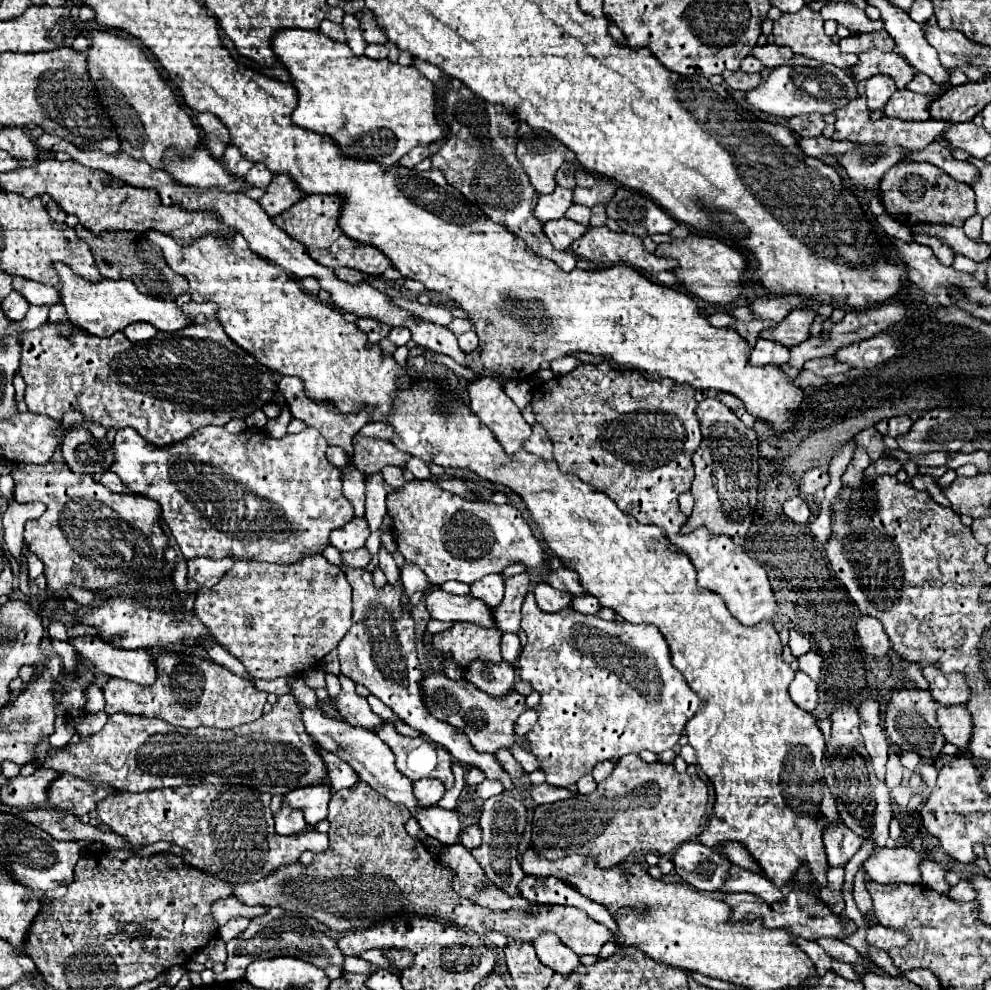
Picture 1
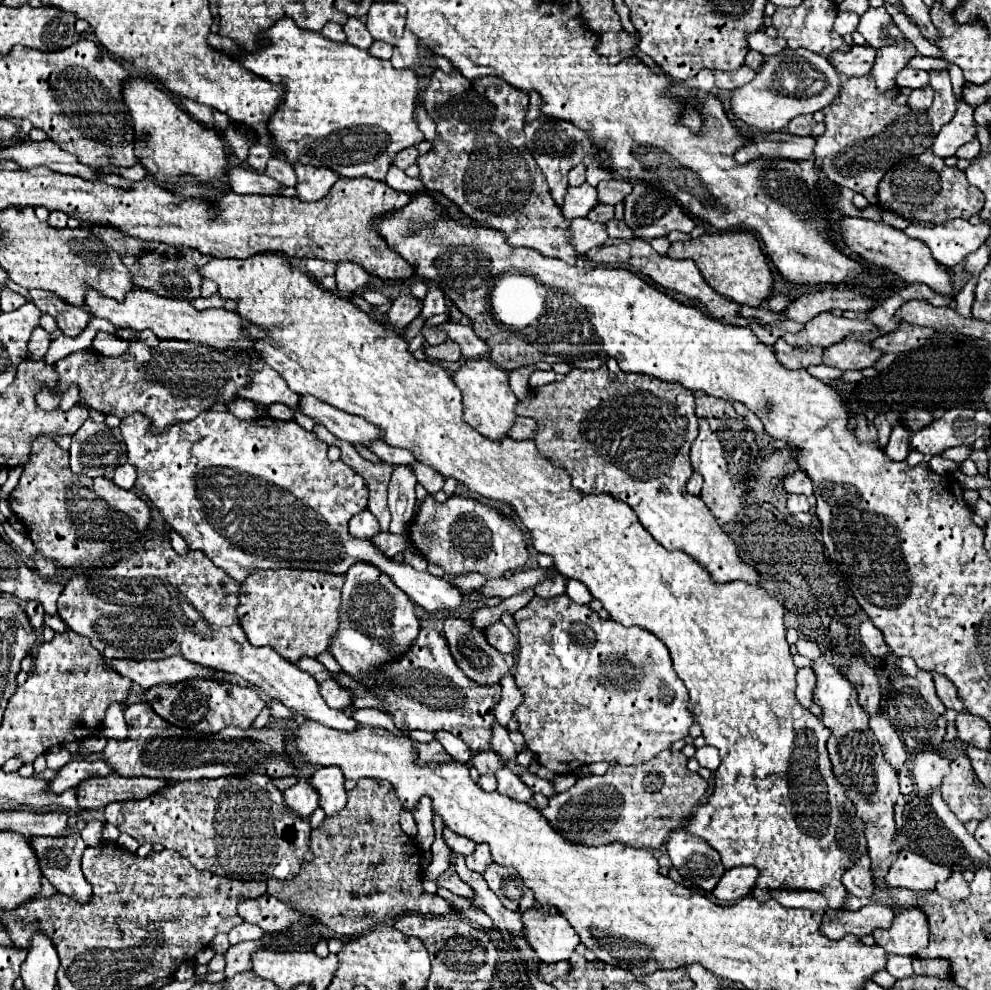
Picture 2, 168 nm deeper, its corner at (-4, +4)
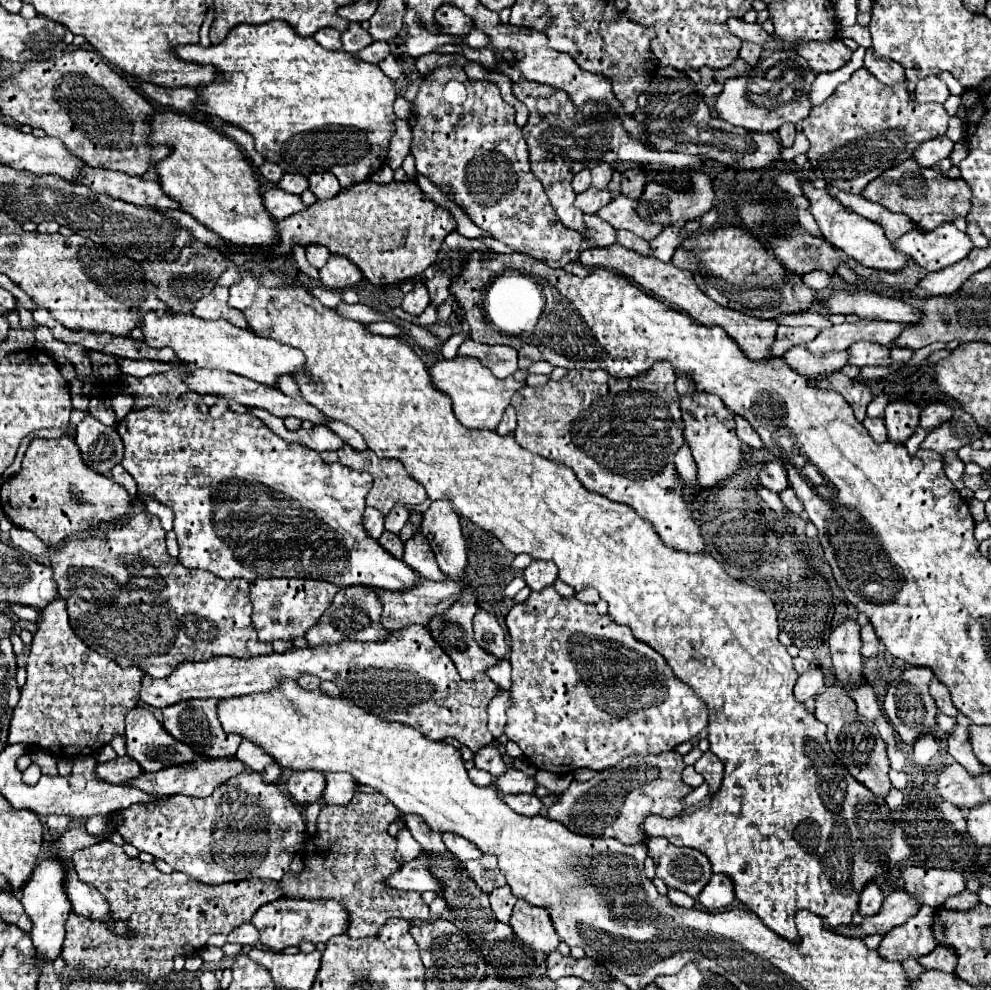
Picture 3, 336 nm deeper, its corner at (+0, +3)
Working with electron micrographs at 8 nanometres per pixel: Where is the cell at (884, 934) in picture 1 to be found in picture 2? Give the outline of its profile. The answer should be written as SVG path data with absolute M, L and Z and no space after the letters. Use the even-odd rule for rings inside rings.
M906 908L896 914L888 930L876 930L872 936L888 954L916 956L920 948L928 946L928 920L920 908Z

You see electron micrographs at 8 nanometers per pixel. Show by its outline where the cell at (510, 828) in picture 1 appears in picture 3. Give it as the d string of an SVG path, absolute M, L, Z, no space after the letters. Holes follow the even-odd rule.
M504 885L504 887L500 887L500 889L494 889L488 897L490 897L490 907L492 907L494 915L496 915L502 923L508 923L510 913L512 913L512 907L514 907L514 903L518 901L518 897L508 889L508 885Z

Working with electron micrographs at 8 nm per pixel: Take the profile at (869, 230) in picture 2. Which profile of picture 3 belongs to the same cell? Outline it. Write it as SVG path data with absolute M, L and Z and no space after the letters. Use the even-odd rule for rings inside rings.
M804 181L802 189L804 189L804 195L812 203L810 213L814 215L826 241L830 241L832 245L842 249L846 255L850 255L864 267L898 273L910 265L910 261L908 261L908 257L904 257L904 253L898 253L896 249L892 249L892 243L888 241L888 237L884 237L884 229L880 229L880 225L876 225L874 221L868 221L866 217L860 217L856 213L848 213L848 209L844 205L840 205L826 189L816 189L810 181Z

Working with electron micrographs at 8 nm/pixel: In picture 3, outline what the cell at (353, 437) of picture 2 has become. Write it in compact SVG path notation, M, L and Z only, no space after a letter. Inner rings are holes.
M192 369L192 375L186 377L186 383L190 385L190 389L194 393L212 393L212 395L222 395L226 399L236 399L242 405L248 407L258 407L258 409L266 409L276 417L296 417L300 421L310 421L314 425L326 425L330 419L318 411L314 405L306 403L302 397L288 397L278 389L268 389L266 385L260 385L258 381L248 381L246 377L236 377L234 373L228 371L218 371L218 369Z

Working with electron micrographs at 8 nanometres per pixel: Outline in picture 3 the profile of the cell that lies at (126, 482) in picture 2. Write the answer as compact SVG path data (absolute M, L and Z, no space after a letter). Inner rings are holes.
M114 465L112 467L112 479L118 485L122 485L130 493L130 497L136 497L136 481L132 481L132 475L122 465Z

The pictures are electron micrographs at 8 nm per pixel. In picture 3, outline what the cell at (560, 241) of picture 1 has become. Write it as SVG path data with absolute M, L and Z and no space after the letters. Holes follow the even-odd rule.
M584 215L586 225L586 243L588 247L608 247L616 243L616 231L610 223L602 221L598 215Z

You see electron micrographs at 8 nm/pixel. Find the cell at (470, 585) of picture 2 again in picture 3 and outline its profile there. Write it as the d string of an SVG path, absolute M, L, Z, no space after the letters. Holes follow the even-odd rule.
M416 533L414 537L410 537L404 543L404 557L402 561L406 561L412 569L416 569L416 573L422 579L430 579L430 581L450 581L448 575L444 575L440 571L440 567L436 565L432 547L428 545L428 539L422 533Z

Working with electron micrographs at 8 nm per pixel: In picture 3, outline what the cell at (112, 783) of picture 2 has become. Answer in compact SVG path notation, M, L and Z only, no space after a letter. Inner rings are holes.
M234 757L232 759L216 759L216 761L196 761L196 763L188 763L188 765L168 767L168 769L162 769L160 773L140 773L140 777L134 777L132 781L124 781L122 785L132 785L132 787L152 793L156 797L174 795L174 793L182 793L182 795L190 795L190 797L208 797L216 785L224 783L232 775L246 771L246 769L248 767Z

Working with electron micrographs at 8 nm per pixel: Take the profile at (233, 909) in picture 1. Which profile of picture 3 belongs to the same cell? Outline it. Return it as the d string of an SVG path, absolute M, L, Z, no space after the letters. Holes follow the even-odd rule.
M280 899L272 901L272 905L264 905L264 909L256 911L252 917L252 925L260 931L260 941L272 951L282 951L288 945L300 945L302 941L310 943L326 943L334 935L344 933L344 925L348 925L346 911L336 901L306 901L306 899Z

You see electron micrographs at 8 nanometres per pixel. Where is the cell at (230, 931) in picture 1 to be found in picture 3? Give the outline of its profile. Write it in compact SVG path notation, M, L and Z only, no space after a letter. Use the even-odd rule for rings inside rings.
M252 923L240 925L240 929L234 929L228 935L228 943L240 943L240 945L250 945L250 947L254 947L258 943L258 939L260 939L260 935Z

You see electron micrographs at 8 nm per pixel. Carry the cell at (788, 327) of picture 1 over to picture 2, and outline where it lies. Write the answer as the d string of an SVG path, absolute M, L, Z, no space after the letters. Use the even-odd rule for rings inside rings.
M824 312L816 318L812 318L802 332L798 334L788 334L784 340L792 346L820 346L828 348L832 344L842 342L844 338L852 334L864 334L864 332L874 332L878 330L872 322L868 320L848 320L848 318L836 318L830 312Z

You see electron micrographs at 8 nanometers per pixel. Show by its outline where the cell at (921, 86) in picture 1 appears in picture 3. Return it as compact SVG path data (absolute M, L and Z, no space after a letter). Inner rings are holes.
M866 51L866 59L864 65L870 73L876 73L876 79L884 85L898 85L900 81L906 81L904 77L904 67L896 65L896 61L888 61L888 59L878 59L872 55L872 51Z

